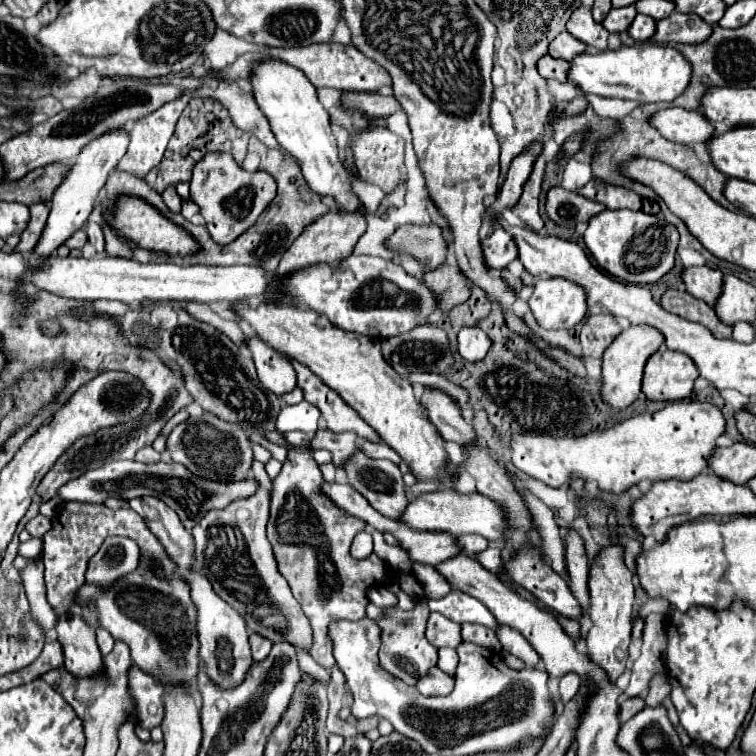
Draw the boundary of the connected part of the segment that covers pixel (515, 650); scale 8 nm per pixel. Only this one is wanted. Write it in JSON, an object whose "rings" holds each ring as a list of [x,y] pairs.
{"rings":[[[498,625],[496,637],[498,637],[502,649],[508,651],[508,653],[512,653],[512,655],[516,655],[516,657],[520,657],[526,663],[526,667],[536,667],[540,663],[538,653],[524,639],[524,635],[520,635],[516,629],[506,627],[506,625]]]}

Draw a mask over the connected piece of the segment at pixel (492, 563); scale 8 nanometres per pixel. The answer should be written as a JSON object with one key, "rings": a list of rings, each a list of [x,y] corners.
{"rings":[[[494,547],[494,548],[487,548],[478,556],[479,563],[490,572],[494,574],[500,574],[504,571],[503,563],[504,558],[501,555],[501,549]]]}

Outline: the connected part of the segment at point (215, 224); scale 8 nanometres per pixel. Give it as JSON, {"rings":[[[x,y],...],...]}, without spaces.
{"rings":[[[226,153],[204,155],[204,159],[196,163],[190,181],[190,197],[198,205],[210,237],[218,245],[228,245],[238,235],[242,235],[248,227],[252,227],[260,217],[260,213],[264,211],[264,207],[272,203],[274,195],[276,195],[276,183],[270,175],[266,175],[264,171],[256,171],[256,173],[242,171],[234,163],[232,155]]]}

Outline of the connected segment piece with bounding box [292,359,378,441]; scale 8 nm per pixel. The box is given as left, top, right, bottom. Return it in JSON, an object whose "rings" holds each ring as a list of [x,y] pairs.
{"rings":[[[292,359],[292,365],[298,373],[298,387],[304,389],[304,397],[308,403],[316,405],[322,411],[322,423],[332,431],[356,431],[360,437],[368,441],[378,441],[376,431],[368,427],[360,415],[354,411],[344,400],[330,387],[324,387],[308,367],[302,363],[296,363]]]}

